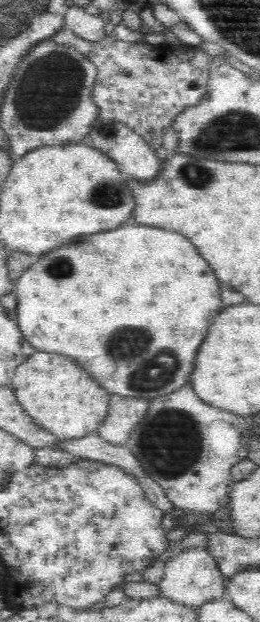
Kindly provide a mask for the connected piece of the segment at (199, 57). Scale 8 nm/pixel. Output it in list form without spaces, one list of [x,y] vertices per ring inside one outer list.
[[[59,29],[52,40],[78,49],[88,57],[97,68],[97,78],[92,88],[92,97],[99,108],[99,120],[107,126],[123,124],[144,137],[154,150],[162,146],[164,128],[170,126],[173,116],[182,109],[194,106],[205,93],[206,80],[209,75],[207,62],[210,55],[199,47],[180,46],[178,54],[169,46],[152,46],[147,43],[130,43],[121,41],[109,34],[100,42],[88,42],[74,35],[70,30]]]

